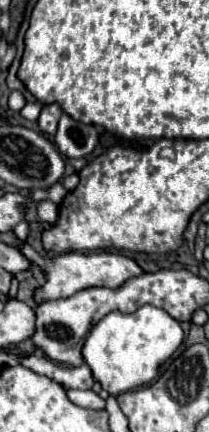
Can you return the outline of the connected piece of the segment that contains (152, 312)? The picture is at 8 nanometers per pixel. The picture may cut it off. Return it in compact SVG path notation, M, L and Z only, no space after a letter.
M143 305L133 313L109 313L89 333L83 345L83 361L89 365L93 379L111 395L151 383L161 363L165 363L183 341L181 325L163 309Z

